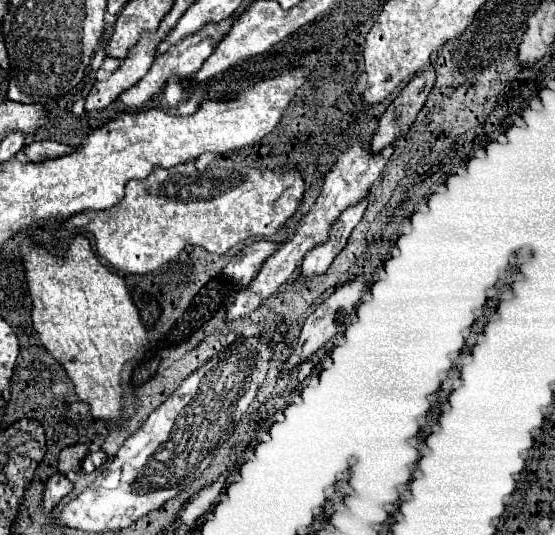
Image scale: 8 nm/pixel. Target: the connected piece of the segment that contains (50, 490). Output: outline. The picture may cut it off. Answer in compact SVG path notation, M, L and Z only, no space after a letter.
M60 472L52 474L46 480L46 488L44 488L44 508L52 510L60 502L60 498L64 498L70 492L72 492L70 480L64 474L60 474Z

